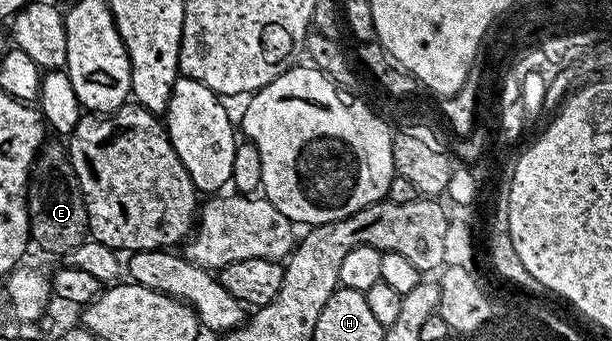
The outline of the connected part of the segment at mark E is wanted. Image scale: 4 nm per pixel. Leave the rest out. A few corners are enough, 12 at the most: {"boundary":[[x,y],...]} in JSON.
{"boundary":[[43,143],[28,189],[30,239],[65,257],[88,239],[69,151]]}

